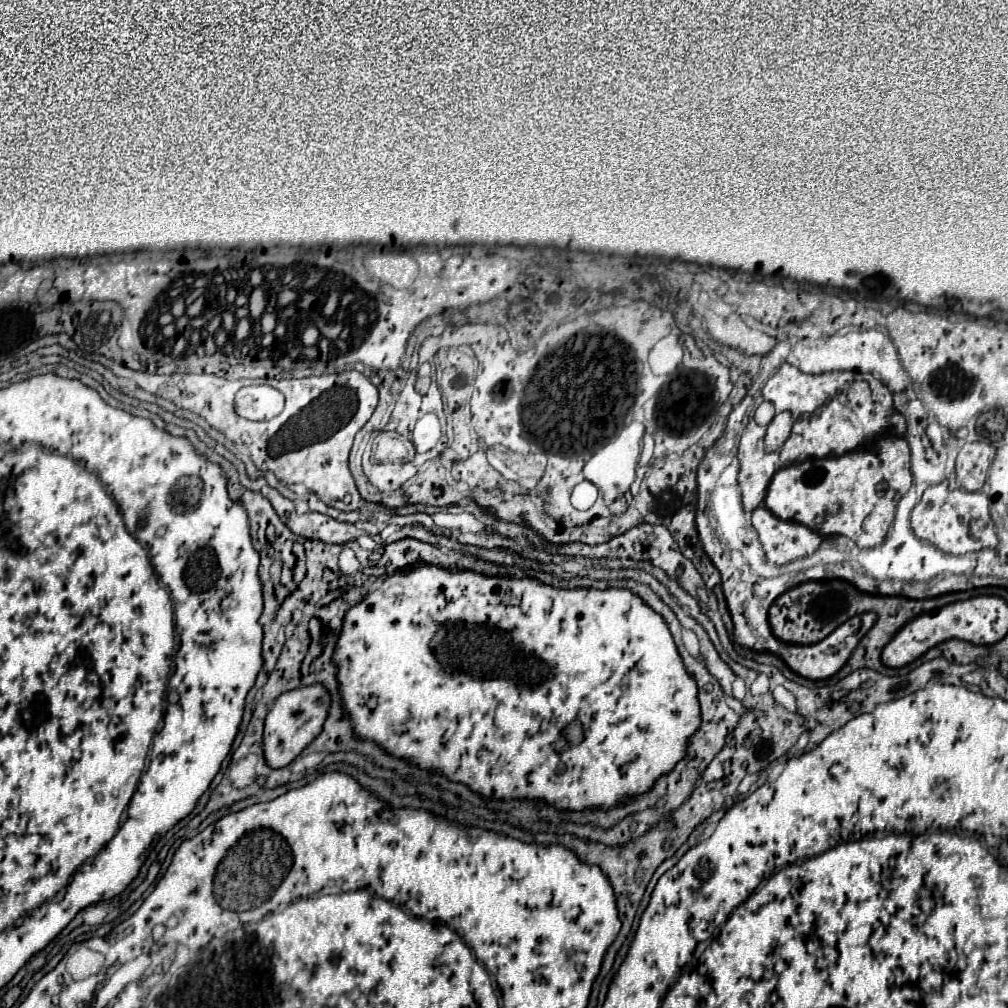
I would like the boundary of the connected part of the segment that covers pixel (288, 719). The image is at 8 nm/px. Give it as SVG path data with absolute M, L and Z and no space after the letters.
M307 685L281 693L281 697L277 697L275 705L271 707L265 719L263 743L265 743L267 763L273 769L289 765L323 731L329 707L331 707L331 695L323 685Z

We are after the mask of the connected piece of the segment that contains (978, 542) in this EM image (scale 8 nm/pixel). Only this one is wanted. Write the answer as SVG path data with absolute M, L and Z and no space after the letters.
M945 481L925 489L921 501L915 505L911 513L911 529L919 539L925 539L937 549L951 555L963 555L979 551L983 547L997 545L995 527L989 517L989 497L979 491L975 493L963 489L949 491Z

